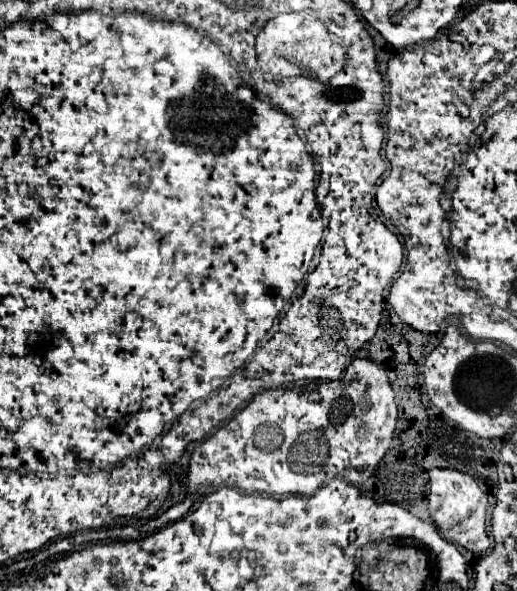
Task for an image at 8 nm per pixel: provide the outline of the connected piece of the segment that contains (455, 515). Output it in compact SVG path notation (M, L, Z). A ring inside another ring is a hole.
M431 469L429 471L429 481L431 481L431 495L429 495L429 511L431 519L437 523L441 535L473 555L481 555L489 547L489 537L485 533L485 513L487 513L487 495L479 489L477 481L459 471L449 471L449 469Z

